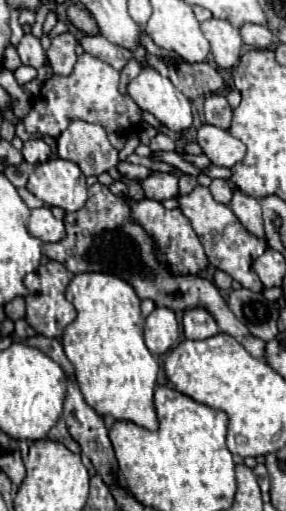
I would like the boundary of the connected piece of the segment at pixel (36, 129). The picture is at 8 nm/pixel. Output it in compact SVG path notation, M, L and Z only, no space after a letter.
M81 54L69 76L53 76L43 84L39 98L35 100L31 112L23 118L23 124L31 134L49 134L53 138L57 138L69 126L69 122L77 118L101 124L107 132L115 134L137 130L141 122L139 106L129 96L123 96L117 90L117 82L117 70L91 54Z

